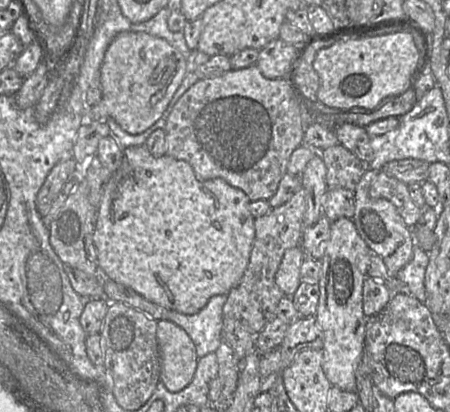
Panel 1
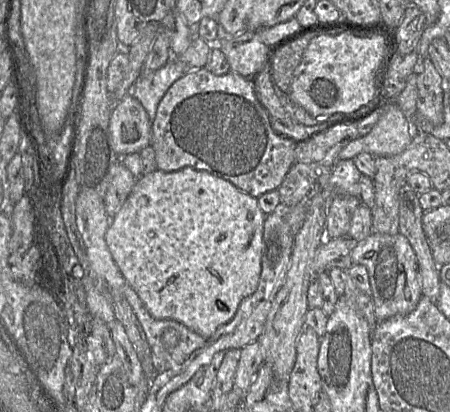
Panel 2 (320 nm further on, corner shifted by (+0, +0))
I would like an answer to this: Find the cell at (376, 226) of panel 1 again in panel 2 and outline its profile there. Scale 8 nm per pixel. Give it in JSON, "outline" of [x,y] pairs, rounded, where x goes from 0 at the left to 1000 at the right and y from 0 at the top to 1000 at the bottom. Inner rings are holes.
{"outline":[[[827,563],[787,590],[780,607],[784,643],[813,648],[824,694],[831,765],[838,784],[873,767],[916,757],[938,721],[927,626],[907,583],[889,566],[878,570]]]}

